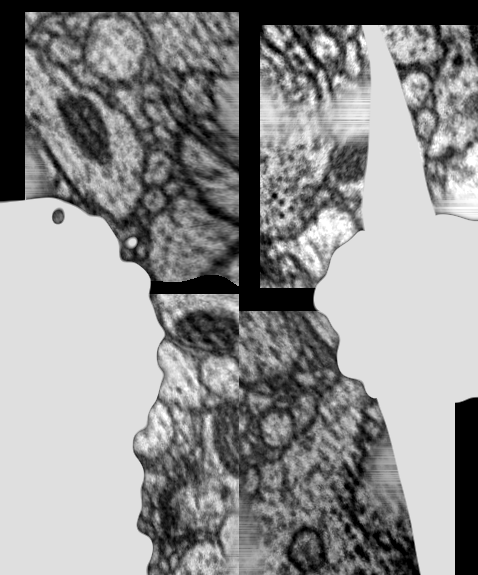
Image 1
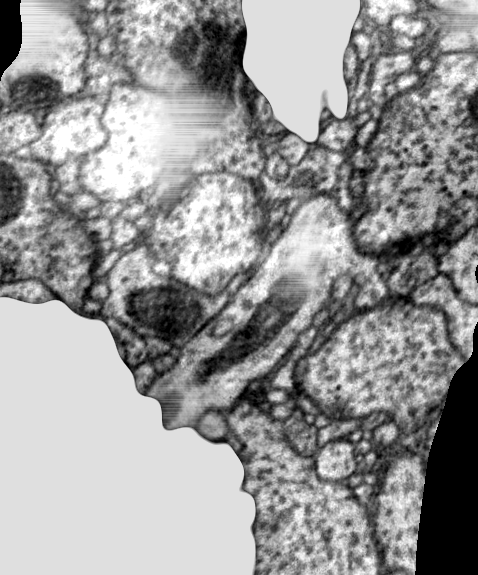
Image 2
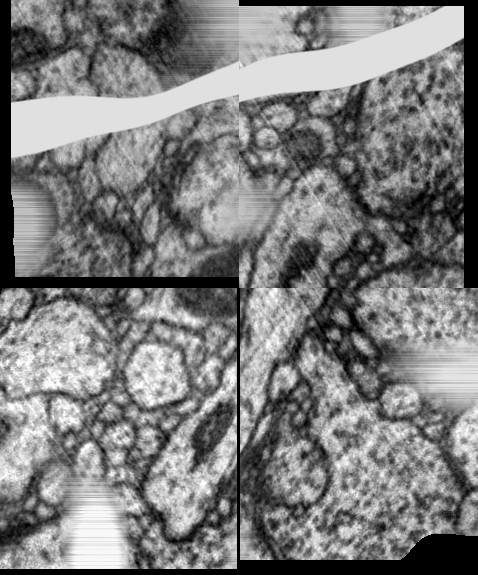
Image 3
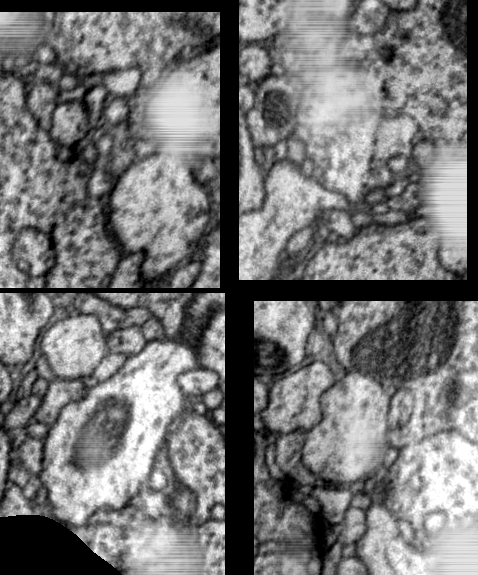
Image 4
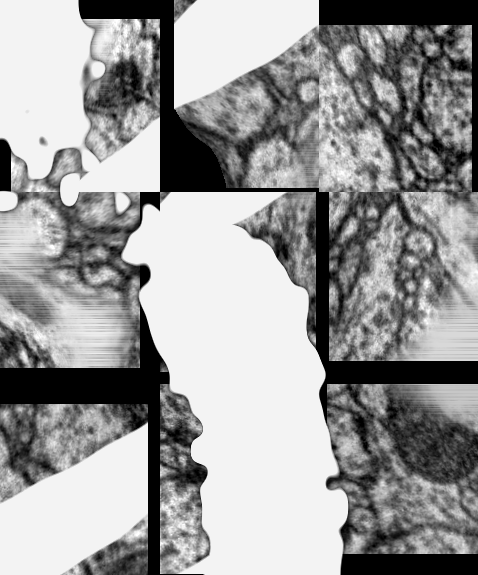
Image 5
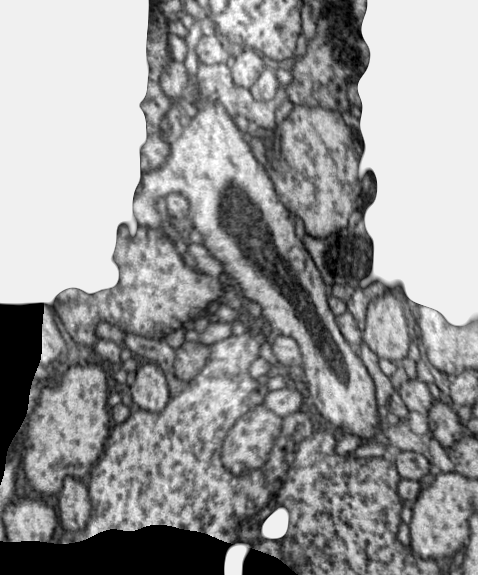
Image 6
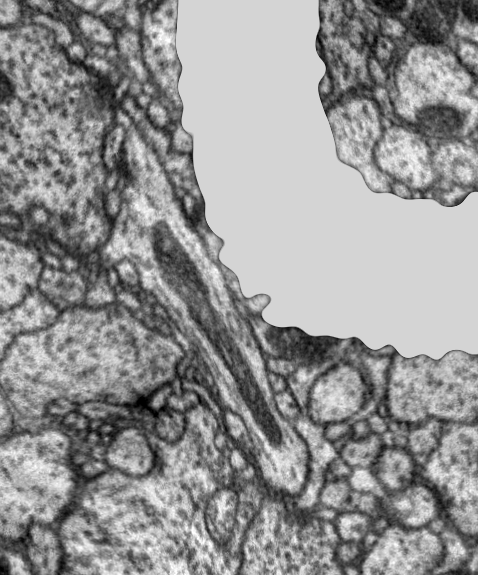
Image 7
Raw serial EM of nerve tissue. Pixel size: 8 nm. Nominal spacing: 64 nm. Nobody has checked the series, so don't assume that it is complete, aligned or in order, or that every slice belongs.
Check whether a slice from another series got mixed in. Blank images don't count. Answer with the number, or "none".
none

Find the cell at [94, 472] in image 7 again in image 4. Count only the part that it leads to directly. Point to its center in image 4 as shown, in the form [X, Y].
[98, 186]

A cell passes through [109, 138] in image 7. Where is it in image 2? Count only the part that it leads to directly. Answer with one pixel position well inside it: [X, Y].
[356, 158]

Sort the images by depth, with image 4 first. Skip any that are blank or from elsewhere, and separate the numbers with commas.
4, 1, 5, 3, 2, 6, 7

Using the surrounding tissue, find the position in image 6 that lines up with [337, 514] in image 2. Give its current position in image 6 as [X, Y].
[140, 443]

